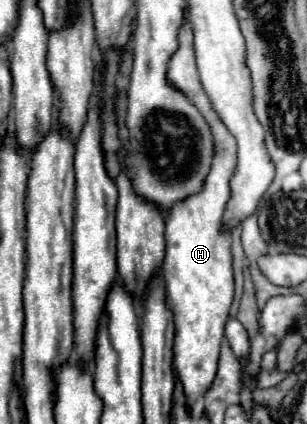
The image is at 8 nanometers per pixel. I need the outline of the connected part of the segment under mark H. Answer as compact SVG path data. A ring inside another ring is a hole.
M190 18L180 26L178 50L168 60L166 78L170 86L182 94L200 110L208 122L214 138L214 156L210 172L204 178L200 192L174 202L166 212L166 256L162 274L166 282L166 302L174 312L176 338L174 338L174 370L184 384L184 394L192 406L198 394L212 384L220 344L224 338L224 324L234 298L234 272L232 272L232 242L230 232L224 230L224 212L230 200L230 178L236 170L236 140L222 124L218 112L212 108L208 94L204 92L194 58L194 30Z

